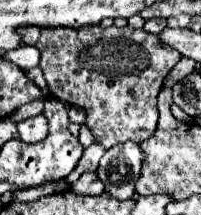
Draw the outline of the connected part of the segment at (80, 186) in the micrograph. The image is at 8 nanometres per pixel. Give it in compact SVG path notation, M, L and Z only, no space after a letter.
M84 172L72 184L72 192L80 194L80 196L100 196L100 192L104 192L104 184L96 176L96 172Z

